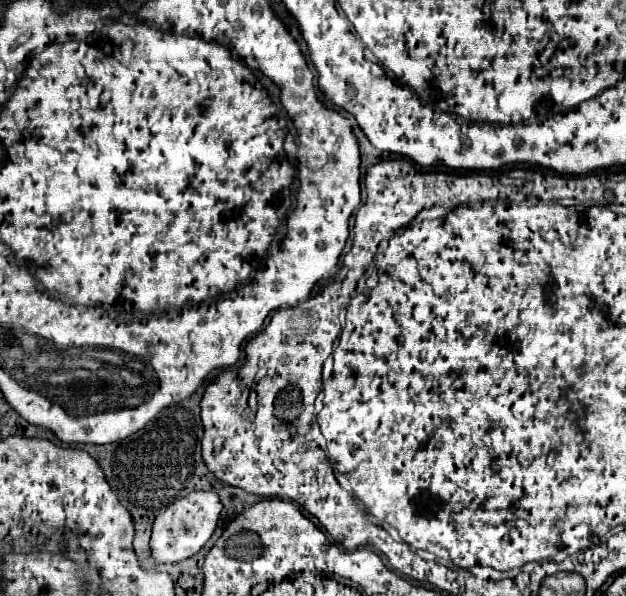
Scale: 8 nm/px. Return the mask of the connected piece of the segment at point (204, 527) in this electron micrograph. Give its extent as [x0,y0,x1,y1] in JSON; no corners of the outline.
[151,490,223,564]

